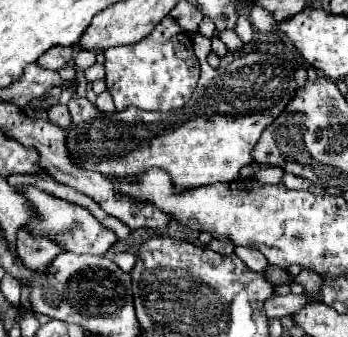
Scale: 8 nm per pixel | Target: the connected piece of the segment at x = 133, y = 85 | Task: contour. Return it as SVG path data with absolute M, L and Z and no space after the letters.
M169 16L137 44L105 50L105 82L117 110L125 110L129 106L153 112L181 108L191 98L197 80L199 60L193 52L193 42Z

